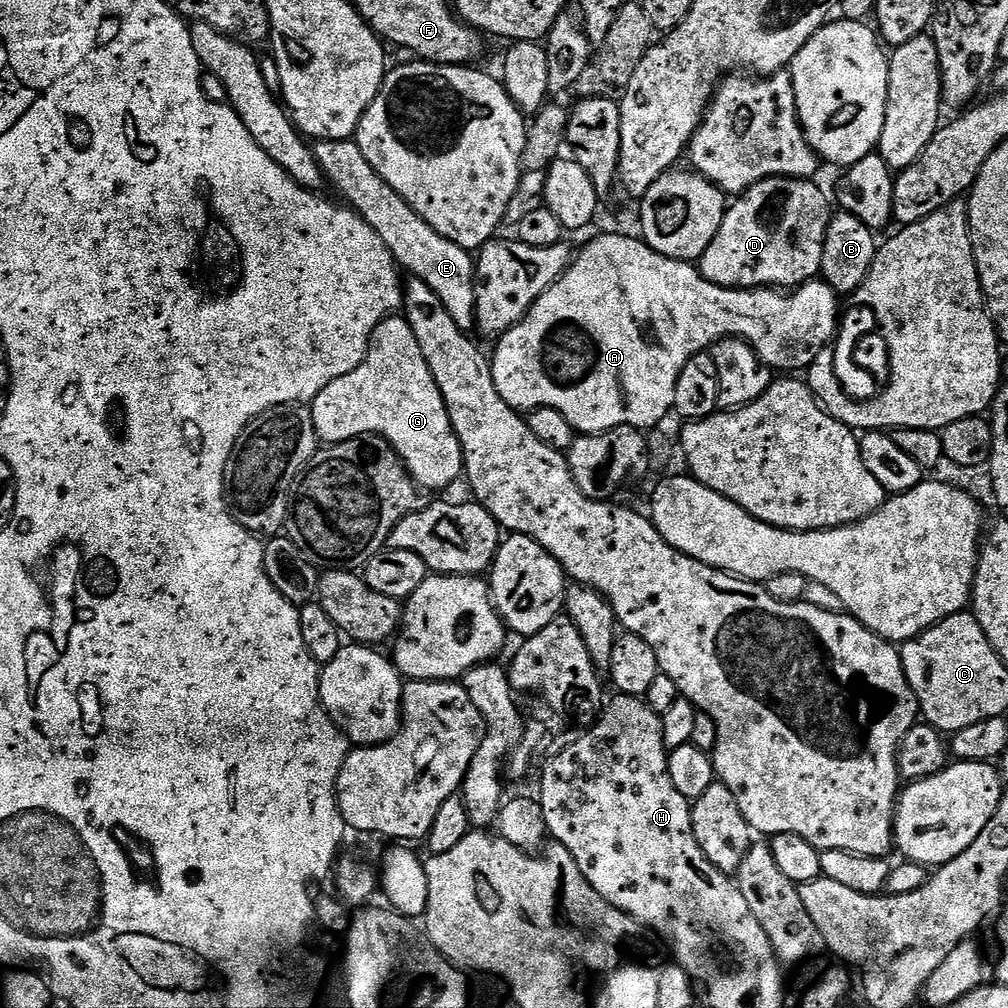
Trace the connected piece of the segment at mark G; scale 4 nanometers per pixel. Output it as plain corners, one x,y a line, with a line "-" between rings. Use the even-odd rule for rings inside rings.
403,315
387,316
369,338
364,361
350,370
350,374
334,378
326,390
314,397
310,407
317,437
325,445
341,444
359,436
381,436
390,442
408,469
408,475
421,489
448,488
464,476
464,451
454,434
446,402
442,402
438,382
434,382
434,374
430,374
430,366
426,366
426,357
418,346
418,338
414,338
414,330
410,330
410,322

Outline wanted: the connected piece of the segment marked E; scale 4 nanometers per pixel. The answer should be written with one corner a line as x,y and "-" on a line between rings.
355,139
318,140
314,151
327,183
333,184
344,195
343,203
358,213
376,231
378,238
382,238
382,242
386,242
390,254
405,273
412,272
408,274
426,282
426,286
442,298
442,306
446,306
450,318
458,322
460,329
471,333
476,328
476,265
473,253
450,242
450,238
442,238
438,230
430,227
380,177
378,170
366,162
366,154
362,154

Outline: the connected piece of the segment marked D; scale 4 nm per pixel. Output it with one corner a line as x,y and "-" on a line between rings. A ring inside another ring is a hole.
769,176
731,201
722,226
698,261
700,273
723,288
795,290
820,276
822,246
834,215
830,196
811,179

